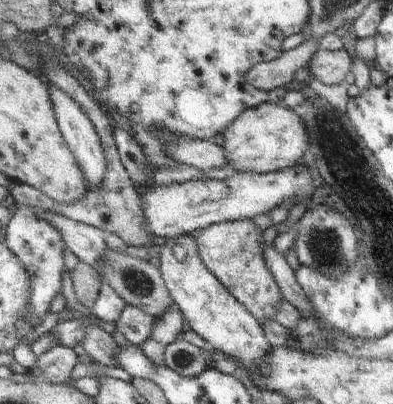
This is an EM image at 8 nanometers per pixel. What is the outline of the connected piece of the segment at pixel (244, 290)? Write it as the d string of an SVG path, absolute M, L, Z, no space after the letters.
M241 218L217 225L211 224L211 227L196 233L196 241L201 259L209 271L212 271L264 326L265 321L275 321L284 296L272 271L269 271L265 263L265 240L262 233L251 219Z

